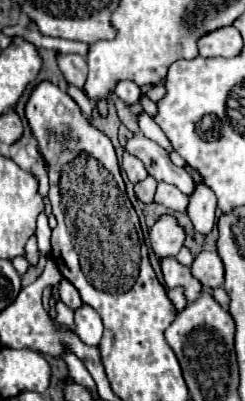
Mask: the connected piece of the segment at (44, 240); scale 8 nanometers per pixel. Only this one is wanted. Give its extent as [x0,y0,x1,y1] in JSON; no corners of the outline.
[36,213,50,255]

